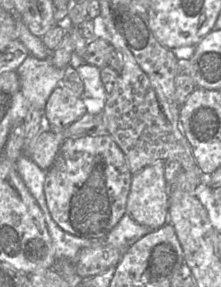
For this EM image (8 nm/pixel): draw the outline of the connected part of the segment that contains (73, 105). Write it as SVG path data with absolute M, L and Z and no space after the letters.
M56 87L47 99L43 116L50 124L51 131L62 133L64 128L87 113L81 97L75 96L65 87Z

